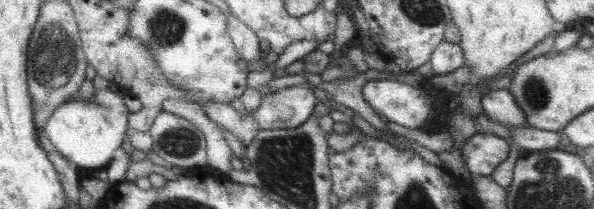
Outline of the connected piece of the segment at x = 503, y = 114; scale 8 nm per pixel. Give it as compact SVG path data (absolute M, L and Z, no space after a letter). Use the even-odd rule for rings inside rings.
M491 90L481 98L484 113L493 122L507 127L527 127L524 114L507 90Z

